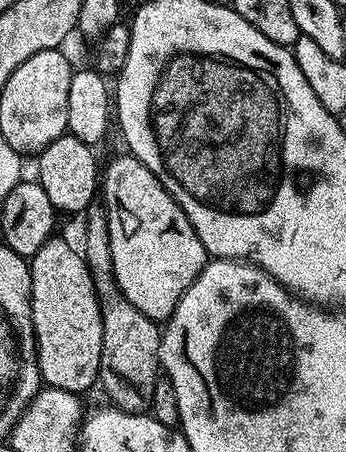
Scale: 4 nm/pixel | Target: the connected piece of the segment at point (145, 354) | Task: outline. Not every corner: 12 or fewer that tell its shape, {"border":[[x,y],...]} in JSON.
{"border":[[107,208],[85,210],[89,275],[103,316],[98,384],[147,413],[161,329],[117,287]]}

